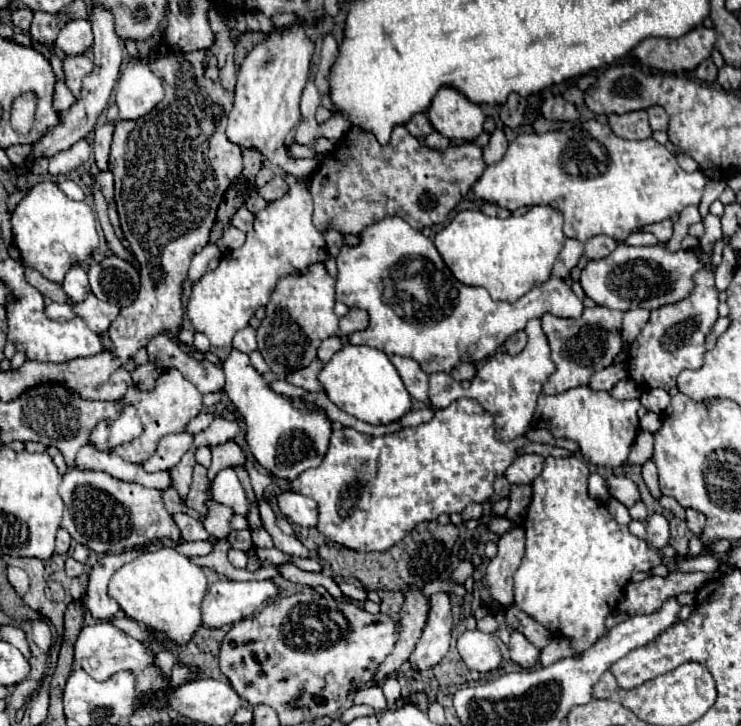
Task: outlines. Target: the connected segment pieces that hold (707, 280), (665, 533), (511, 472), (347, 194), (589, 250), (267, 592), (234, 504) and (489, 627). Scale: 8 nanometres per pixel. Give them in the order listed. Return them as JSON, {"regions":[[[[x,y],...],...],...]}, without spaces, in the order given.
{"regions":[[[[707,215],[703,219],[705,225],[705,235],[701,237],[701,245],[705,247],[703,251],[703,267],[693,275],[693,291],[685,299],[663,305],[659,309],[651,311],[651,319],[647,325],[641,329],[637,339],[631,345],[629,351],[629,377],[643,389],[647,387],[661,387],[661,389],[671,389],[677,383],[677,375],[683,369],[697,369],[701,367],[703,351],[705,351],[705,335],[717,321],[717,289],[713,287],[713,271],[711,271],[711,261],[709,253],[713,251],[715,243],[723,237],[721,231],[721,221],[715,215]]],[[[651,515],[647,519],[647,543],[661,549],[669,541],[669,521],[663,515]]],[[[523,455],[513,461],[513,465],[505,471],[505,479],[509,483],[531,483],[543,467],[541,455]]],[[[395,127],[391,141],[385,147],[381,147],[371,133],[365,133],[361,129],[349,129],[349,133],[335,147],[335,151],[325,155],[319,171],[311,175],[309,191],[315,205],[313,223],[317,225],[319,231],[325,229],[327,225],[333,225],[343,235],[345,233],[357,235],[365,229],[365,225],[371,225],[385,215],[399,215],[415,229],[439,225],[465,197],[471,185],[481,177],[485,167],[487,163],[483,159],[483,147],[475,143],[449,145],[445,151],[435,151],[425,147],[419,139],[411,137],[405,127]]],[[[597,235],[597,237],[591,237],[583,243],[583,249],[585,249],[585,257],[587,259],[603,259],[607,257],[615,247],[619,245],[619,241],[607,237],[607,235]]],[[[231,581],[213,583],[203,599],[203,627],[219,629],[253,615],[269,597],[277,595],[273,581]]],[[[223,469],[217,473],[215,481],[213,481],[213,499],[231,507],[235,513],[239,515],[247,515],[247,497],[245,491],[237,479],[237,473],[233,469]]],[[[487,615],[487,617],[483,617],[481,621],[477,621],[477,629],[483,631],[483,633],[493,635],[493,633],[499,631],[499,623],[497,623],[497,619],[495,619],[493,615]]]]}

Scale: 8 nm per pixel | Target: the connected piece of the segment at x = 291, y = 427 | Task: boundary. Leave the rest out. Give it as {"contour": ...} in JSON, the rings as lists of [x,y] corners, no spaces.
{"contour":[[[233,349],[231,355],[223,361],[223,373],[227,377],[225,383],[225,393],[229,395],[231,403],[235,405],[241,421],[245,423],[245,441],[247,441],[247,449],[253,455],[253,459],[267,469],[269,473],[273,473],[275,477],[293,481],[297,479],[301,473],[305,473],[307,469],[315,469],[321,465],[323,457],[327,455],[327,447],[329,447],[329,437],[333,433],[331,429],[331,419],[317,407],[299,407],[295,401],[291,401],[289,397],[277,393],[271,389],[271,385],[267,383],[267,379],[249,363],[249,355]]]}

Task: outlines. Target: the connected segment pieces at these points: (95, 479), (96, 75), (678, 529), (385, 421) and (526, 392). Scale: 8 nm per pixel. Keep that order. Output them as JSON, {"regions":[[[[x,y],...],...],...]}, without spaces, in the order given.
{"regions":[[[[69,469],[59,487],[59,495],[65,503],[61,527],[67,529],[77,543],[83,543],[95,553],[123,553],[161,537],[181,537],[179,527],[163,505],[161,489],[121,481],[109,473]]],[[[95,7],[95,9],[91,9],[91,21],[93,21],[93,35],[95,35],[95,45],[93,45],[93,63],[95,63],[95,67],[83,79],[81,97],[67,111],[59,113],[59,123],[53,129],[45,131],[43,137],[37,139],[37,143],[31,145],[29,157],[25,159],[23,165],[17,167],[17,177],[23,177],[23,175],[31,173],[31,165],[33,165],[35,159],[39,159],[39,157],[53,157],[53,155],[57,155],[61,151],[67,151],[71,145],[75,145],[79,139],[83,139],[89,131],[95,129],[101,111],[107,109],[111,91],[113,91],[113,87],[115,87],[115,83],[119,79],[119,67],[121,67],[121,59],[123,59],[123,49],[121,49],[119,37],[117,37],[115,27],[113,27],[111,11]]],[[[677,517],[671,519],[671,541],[669,541],[669,545],[677,551],[677,557],[683,559],[683,557],[689,555],[687,545],[689,545],[691,535],[693,533],[689,531],[689,527],[687,527],[687,523],[683,519],[677,519]]],[[[345,345],[321,369],[319,383],[327,397],[345,413],[371,425],[389,425],[399,421],[411,409],[411,397],[383,351],[369,345]]],[[[529,319],[525,331],[529,335],[529,341],[519,355],[507,355],[507,353],[491,355],[483,365],[479,365],[473,385],[465,389],[465,397],[473,397],[483,405],[485,411],[489,411],[495,417],[495,429],[499,431],[501,441],[513,441],[525,435],[533,419],[541,387],[547,381],[547,377],[555,371],[549,359],[549,345],[541,331],[539,319]]]]}

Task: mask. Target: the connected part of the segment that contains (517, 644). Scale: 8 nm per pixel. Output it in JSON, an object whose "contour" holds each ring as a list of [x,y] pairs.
{"contour":[[[511,631],[511,643],[509,643],[509,655],[511,661],[515,661],[521,667],[533,667],[537,657],[539,657],[539,649],[535,649],[527,637],[519,631]]]}

